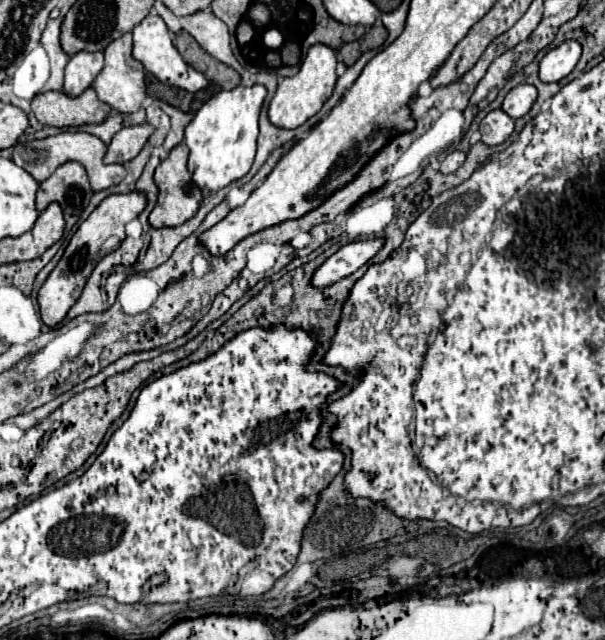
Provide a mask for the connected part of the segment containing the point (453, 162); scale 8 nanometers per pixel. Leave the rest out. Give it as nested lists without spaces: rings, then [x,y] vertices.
[[[460,150],[450,152],[450,154],[442,160],[442,164],[440,164],[440,172],[442,172],[442,174],[456,172],[456,170],[464,164],[464,160],[466,160],[466,152],[460,152]]]

